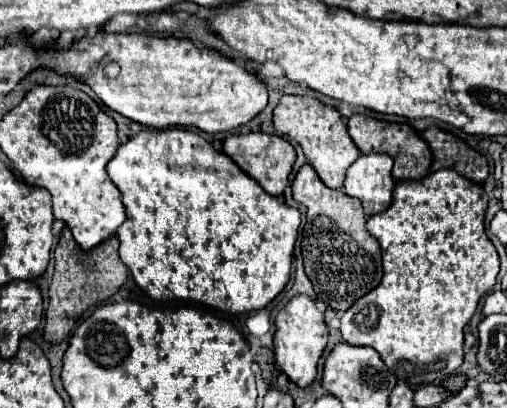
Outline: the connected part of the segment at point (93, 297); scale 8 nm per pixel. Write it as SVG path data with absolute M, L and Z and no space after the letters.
M67 226L63 228L59 244L55 248L55 274L51 280L49 306L45 312L45 340L47 342L57 344L63 338L67 338L71 330L75 328L75 326L69 326L71 320L79 320L89 306L111 298L125 284L129 270L119 260L117 248L119 248L119 240L111 236L111 240L105 240L103 244L91 248L89 252L81 250L77 242L73 240L71 230Z

